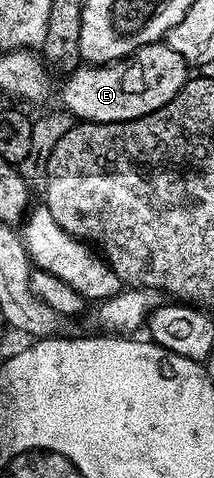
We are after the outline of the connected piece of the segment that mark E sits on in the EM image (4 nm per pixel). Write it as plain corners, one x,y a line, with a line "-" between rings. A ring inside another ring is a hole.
164,42
144,44
123,62
107,66
80,66
60,92
63,111
80,122
109,124
132,121
169,104
188,81
180,73
182,61
177,51

